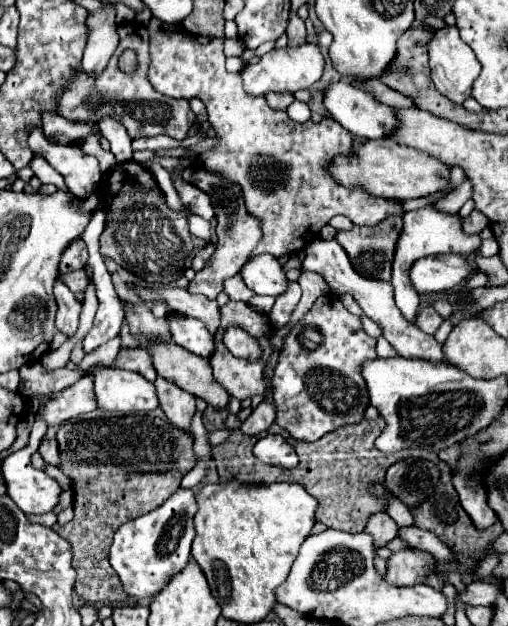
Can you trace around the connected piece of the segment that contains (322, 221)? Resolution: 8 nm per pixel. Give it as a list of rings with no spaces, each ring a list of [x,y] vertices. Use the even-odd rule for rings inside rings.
[[[159,20],[149,22],[151,64],[147,78],[151,86],[171,98],[199,98],[207,106],[209,124],[217,132],[219,142],[197,156],[195,166],[223,176],[241,188],[245,208],[261,220],[261,246],[249,258],[259,254],[291,254],[307,236],[321,232],[337,214],[347,216],[357,226],[377,226],[393,214],[405,214],[401,202],[377,198],[365,188],[347,188],[331,178],[329,164],[335,156],[353,152],[353,136],[333,118],[313,124],[293,122],[287,112],[267,106],[263,96],[245,92],[239,74],[225,70],[223,40],[213,38],[209,44],[197,44],[181,26],[169,26]],[[273,166],[275,168],[267,168]],[[305,234],[305,236],[303,236]]]

